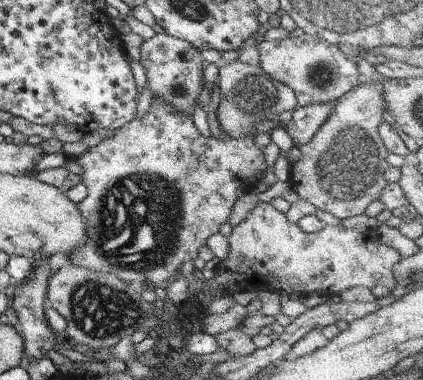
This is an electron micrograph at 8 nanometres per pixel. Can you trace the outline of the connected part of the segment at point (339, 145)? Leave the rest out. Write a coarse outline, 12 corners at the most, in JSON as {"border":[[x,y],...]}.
{"border":[[383,82],[335,100],[287,183],[339,219],[385,187]]}

